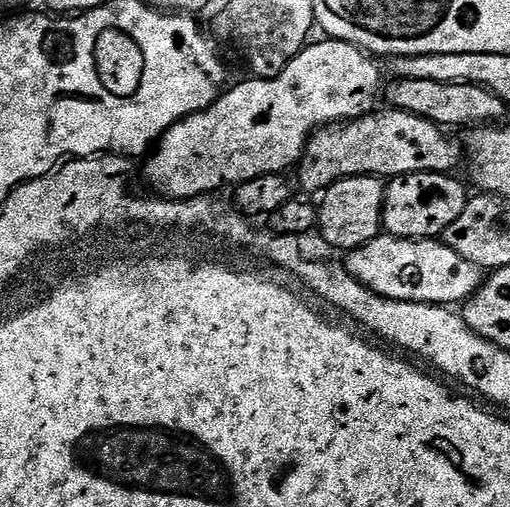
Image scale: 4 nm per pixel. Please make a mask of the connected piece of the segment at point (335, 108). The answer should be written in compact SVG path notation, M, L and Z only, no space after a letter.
M328 37L322 38L322 40L322 43L313 41L305 46L274 79L248 77L249 79L243 80L242 83L235 84L233 88L230 86L228 89L222 90L221 96L207 109L197 111L194 115L187 115L185 118L172 123L164 135L161 136L152 154L144 160L144 162L146 161L145 175L149 178L150 185L157 190L154 192L169 201L184 201L186 199L212 196L212 191L217 191L220 187L230 186L229 188L232 188L236 184L246 183L255 177L279 175L288 172L288 167L289 170L296 168L300 162L301 155L305 152L305 145L308 143L310 135L312 135L317 128L328 127L330 123L343 123L350 119L358 119L360 115L370 114L370 112L378 106L377 94L379 94L380 91L382 94L383 91L383 83L381 87L381 71L377 68L378 60L374 58L374 56L366 53L362 48L355 46L354 43L348 43L342 39L330 39Z

